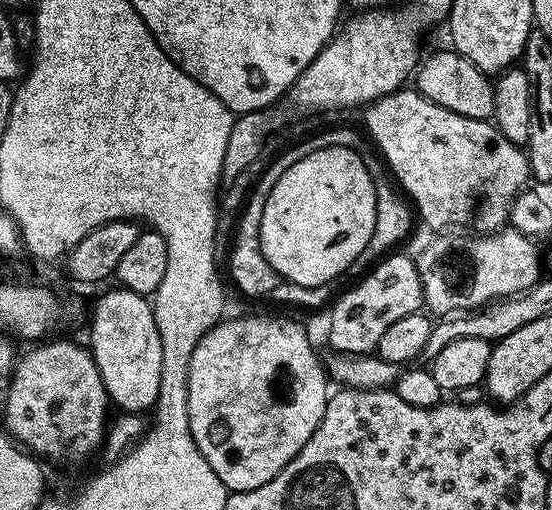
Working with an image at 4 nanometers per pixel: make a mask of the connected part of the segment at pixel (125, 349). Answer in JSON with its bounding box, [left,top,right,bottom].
[88,287,161,415]

